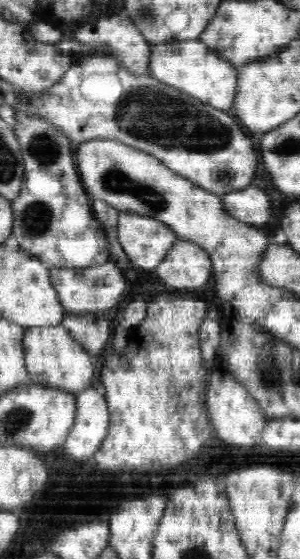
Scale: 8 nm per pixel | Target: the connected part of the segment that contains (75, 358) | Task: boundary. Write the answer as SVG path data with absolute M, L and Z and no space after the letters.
M60 324L27 328L22 347L26 351L26 368L30 382L75 393L91 387L91 379L95 375L95 366L91 363L91 357L83 350L83 346L74 340L69 330Z

